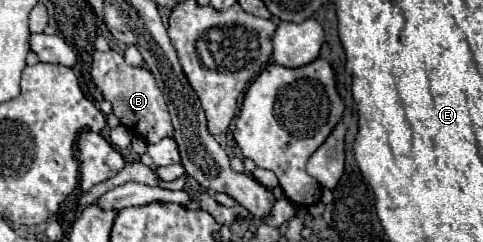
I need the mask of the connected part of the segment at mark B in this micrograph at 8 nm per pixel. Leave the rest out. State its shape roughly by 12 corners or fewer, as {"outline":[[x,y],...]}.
{"outline":[[115,50],[93,54],[91,76],[121,124],[147,144],[173,136],[149,70]]}

